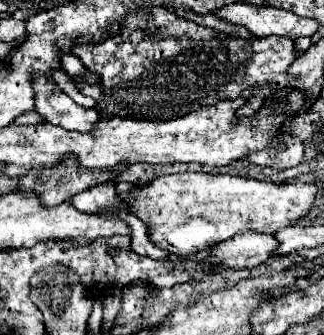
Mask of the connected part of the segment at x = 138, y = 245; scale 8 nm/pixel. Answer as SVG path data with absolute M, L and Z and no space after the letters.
M129 219L129 223L131 223L131 231L133 231L131 249L135 253L147 255L147 257L153 257L153 259L163 259L167 255L167 251L161 251L159 247L153 247L153 243L149 243L145 223L141 223L141 219Z

